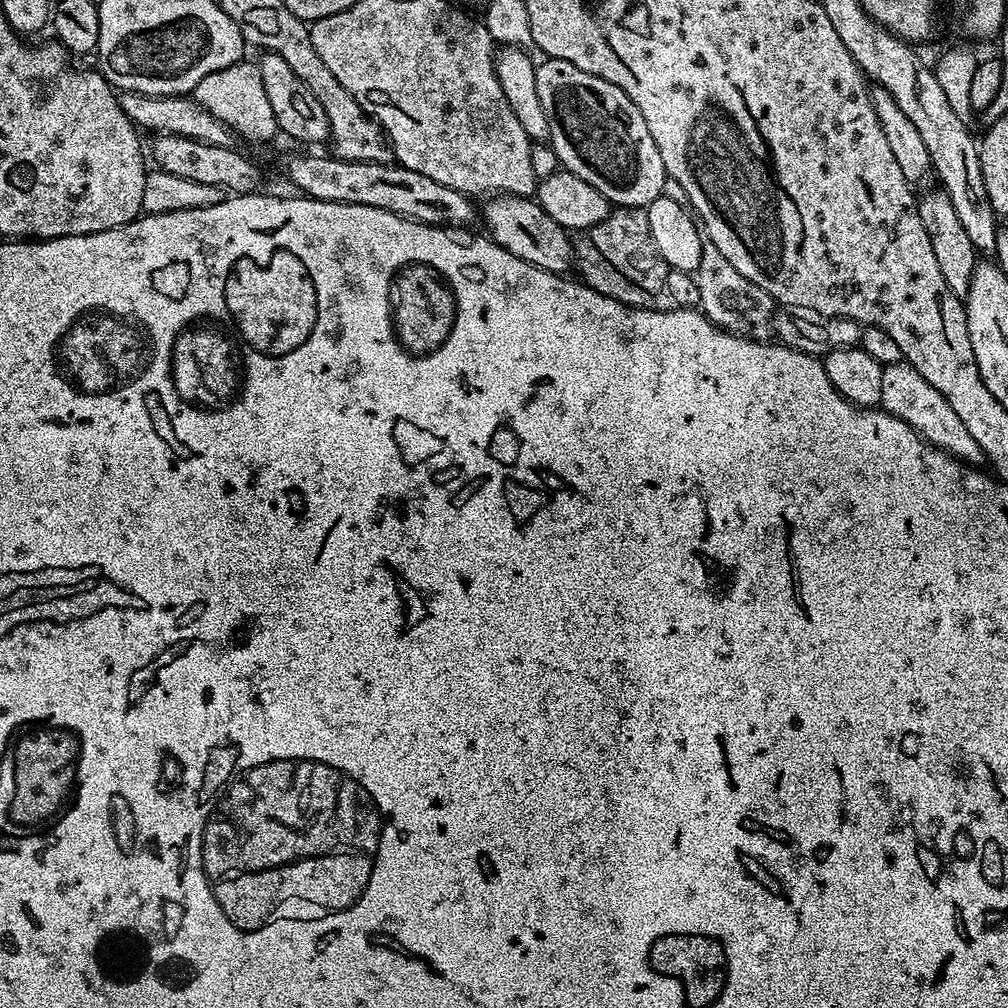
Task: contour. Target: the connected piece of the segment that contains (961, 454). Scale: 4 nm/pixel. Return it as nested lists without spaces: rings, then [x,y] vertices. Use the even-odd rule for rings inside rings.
[[[907,362],[898,364],[886,364],[882,370],[882,398],[879,407],[890,413],[891,416],[902,418],[927,444],[933,444],[936,448],[941,448],[944,452],[955,456],[957,460],[968,466],[980,466],[985,463],[984,451],[974,442],[974,438],[962,426],[958,419],[958,414],[954,414],[950,402],[914,370]]]

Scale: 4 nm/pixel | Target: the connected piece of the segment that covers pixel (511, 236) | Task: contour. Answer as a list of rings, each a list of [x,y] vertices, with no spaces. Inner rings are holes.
[[[496,194],[483,201],[482,220],[488,223],[491,239],[510,250],[514,258],[522,258],[522,262],[530,262],[547,272],[557,274],[567,273],[574,264],[574,240],[568,236],[569,229],[558,226],[546,210],[536,203],[535,199],[527,196],[510,196],[507,194]]]

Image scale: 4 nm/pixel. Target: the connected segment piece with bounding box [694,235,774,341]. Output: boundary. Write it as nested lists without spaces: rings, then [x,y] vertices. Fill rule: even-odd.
[[[701,235],[702,259],[698,262],[698,270],[694,273],[698,282],[700,295],[699,311],[707,316],[708,321],[716,324],[724,332],[735,336],[744,336],[747,340],[767,341],[774,332],[774,301],[762,286],[754,286],[734,265],[722,255],[722,250],[710,242],[710,238]]]

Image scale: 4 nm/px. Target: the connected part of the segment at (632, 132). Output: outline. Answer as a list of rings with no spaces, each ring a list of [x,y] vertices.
[[[551,58],[536,65],[536,81],[542,110],[546,110],[546,122],[550,122],[547,143],[552,144],[552,152],[560,159],[559,167],[563,171],[578,174],[582,182],[590,182],[590,186],[594,186],[594,190],[605,196],[612,206],[647,209],[654,198],[665,195],[666,173],[662,154],[658,154],[658,146],[654,146],[654,138],[650,138],[646,118],[638,114],[638,106],[634,106],[618,86],[606,82],[606,78],[586,74],[586,70],[578,70],[578,66],[570,62]]]

